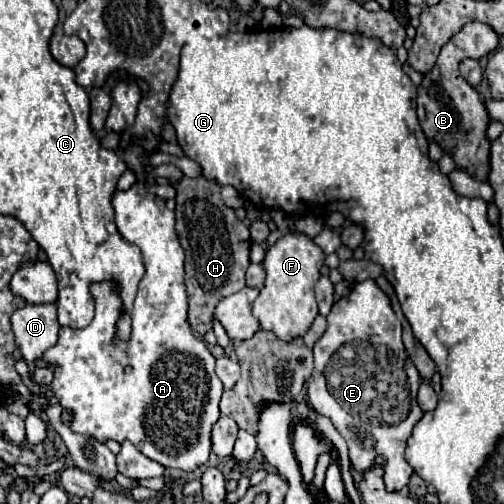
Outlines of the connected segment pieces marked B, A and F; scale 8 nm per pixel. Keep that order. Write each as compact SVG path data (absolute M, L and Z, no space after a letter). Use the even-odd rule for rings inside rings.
M473 22L463 26L463 30L443 46L435 68L423 76L423 82L417 90L417 118L427 140L437 142L443 152L455 160L459 170L465 170L471 178L479 182L485 182L489 176L491 140L487 138L487 126L491 124L491 118L479 92L473 86L465 84L457 68L461 60L481 58L497 46L499 36L487 24Z
M133 184L127 192L115 192L113 194L113 210L117 212L117 226L119 226L119 232L123 236L123 240L127 240L129 244L135 244L139 246L141 254L143 254L143 264L145 264L145 276L141 278L139 282L139 290L137 290L137 300L133 304L133 310L131 310L131 338L129 340L119 340L117 338L117 322L121 320L123 316L123 300L119 296L119 284L115 280L103 280L103 282L95 282L91 286L91 296L95 298L95 318L91 320L89 326L85 328L67 328L67 326L61 326L59 328L59 340L53 348L49 348L45 354L43 354L43 362L51 364L51 370L53 370L53 382L51 382L51 392L55 394L55 398L59 400L63 412L67 412L71 418L69 418L69 428L77 434L83 434L83 436L89 436L97 442L107 442L107 440L115 440L115 442L123 442L123 440L131 440L147 458L159 462L161 466L165 468L177 468L177 470L183 470L183 472L191 472L195 470L197 466L205 464L209 460L209 454L211 454L211 428L215 424L215 420L219 420L219 398L221 398L221 392L223 392L223 384L221 380L217 378L215 374L215 356L207 350L207 346L203 344L201 338L197 338L193 332L191 332L191 326L189 326L189 320L187 320L187 308L189 308L189 300L187 300L187 290L185 290L185 252L177 240L177 234L175 234L175 214L165 206L165 200L161 200L159 196L155 194L149 194L147 192L147 184Z
M285 234L275 246L267 250L263 268L267 270L261 294L253 302L253 316L259 320L261 328L273 332L283 342L291 342L295 336L305 336L311 328L315 316L319 314L313 286L319 280L319 270L323 266L325 254L319 246L311 242L305 234Z

